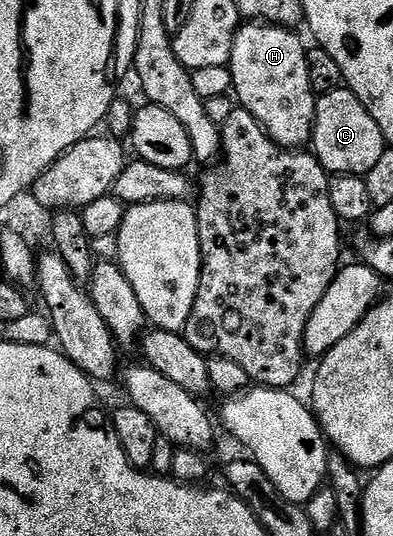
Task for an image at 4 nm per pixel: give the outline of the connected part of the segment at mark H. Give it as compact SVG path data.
M283 24L240 25L229 63L231 85L238 105L261 123L278 146L303 148L315 130L317 95L309 80L308 47L287 29L291 28Z

